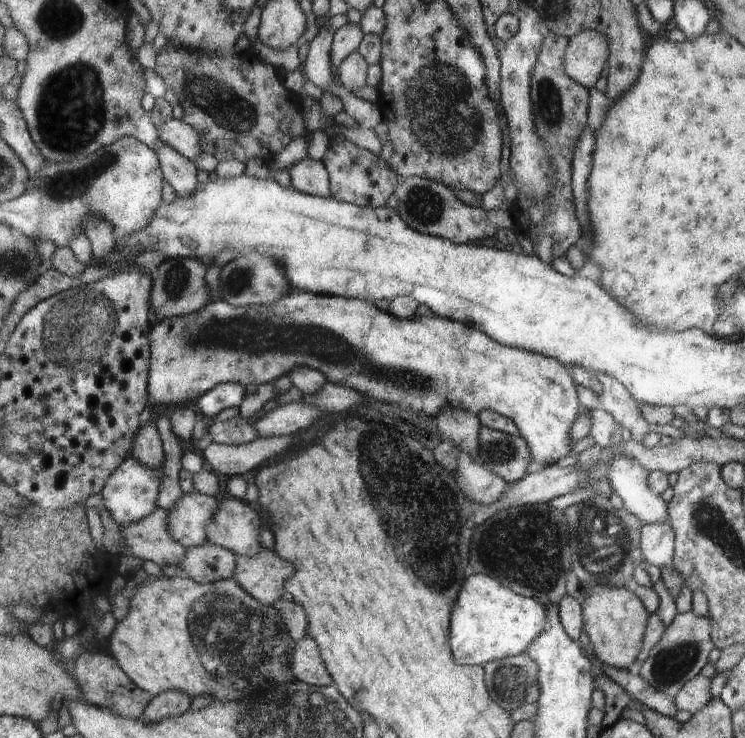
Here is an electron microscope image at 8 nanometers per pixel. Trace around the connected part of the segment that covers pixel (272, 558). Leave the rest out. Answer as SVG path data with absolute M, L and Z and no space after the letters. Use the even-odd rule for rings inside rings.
M263 548L258 558L238 555L236 562L233 580L258 602L276 607L282 598L288 597L288 592L284 592L284 580L292 576L294 566L284 562L280 555Z

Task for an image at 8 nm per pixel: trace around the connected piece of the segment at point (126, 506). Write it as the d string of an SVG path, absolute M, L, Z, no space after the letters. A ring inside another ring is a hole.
M134 454L126 458L124 465L114 472L102 494L108 513L122 529L130 524L145 521L150 514L157 512L162 476L164 476L164 464L160 464L160 468L154 470Z

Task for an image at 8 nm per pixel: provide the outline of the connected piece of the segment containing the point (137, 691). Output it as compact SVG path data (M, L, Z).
M86 652L77 662L74 672L75 676L82 682L82 690L86 690L86 701L88 703L104 706L130 718L140 718L144 715L146 706L154 700L154 696L134 683L133 678L122 669L117 658L109 652Z

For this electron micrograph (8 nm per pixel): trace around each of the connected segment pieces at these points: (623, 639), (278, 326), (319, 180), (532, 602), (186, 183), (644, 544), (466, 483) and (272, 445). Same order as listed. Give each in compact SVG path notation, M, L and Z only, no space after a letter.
M596 584L590 588L581 608L584 640L598 663L618 670L636 660L642 646L642 634L646 628L648 614L642 602L630 592L629 587L612 588Z
M292 289L288 297L272 306L232 307L226 302L211 301L188 316L156 319L153 338L150 394L154 398L151 398L151 406L194 402L222 383L239 383L246 389L258 387L275 382L294 369L308 366L320 370L331 384L348 386L374 400L386 400L402 410L426 414L433 419L446 410L446 406L476 415L482 410L494 410L516 424L519 435L529 446L532 469L556 465L562 456L570 452L568 432L578 414L578 396L576 386L566 374L561 360L496 344L484 332L472 330L453 319L436 315L398 319L364 300L330 298L310 292L302 294Z
M308 155L290 168L291 188L302 194L330 198L329 174L321 161L312 160Z
M474 574L466 578L466 590L462 590L462 598L458 598L458 606L454 606L454 624L450 630L450 646L454 646L454 658L462 664L486 664L490 660L504 660L525 653L529 646L545 632L549 620L549 612L537 599L525 598L484 574Z
M161 140L157 154L164 178L172 186L176 197L188 196L198 188L198 174L194 162L187 160L182 154Z
M670 518L666 522L644 524L640 528L642 556L651 566L674 570L674 528Z
M458 448L457 486L464 492L466 499L481 503L482 506L494 504L498 498L502 498L504 490L510 486L498 474L487 468L481 461L472 458L468 452Z
M260 436L244 445L226 445L212 441L200 454L205 466L225 479L254 470L268 458L282 454L290 442L292 436Z

